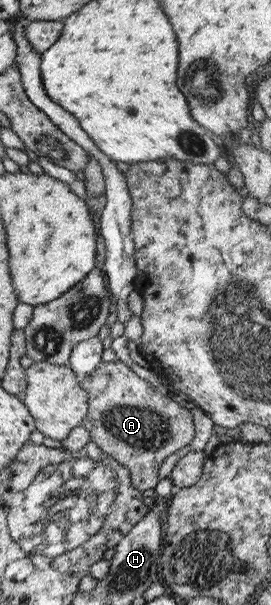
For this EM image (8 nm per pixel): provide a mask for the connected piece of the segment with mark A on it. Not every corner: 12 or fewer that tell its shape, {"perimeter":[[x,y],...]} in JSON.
{"perimeter":[[118,360],[79,386],[89,442],[154,488],[189,410]]}

